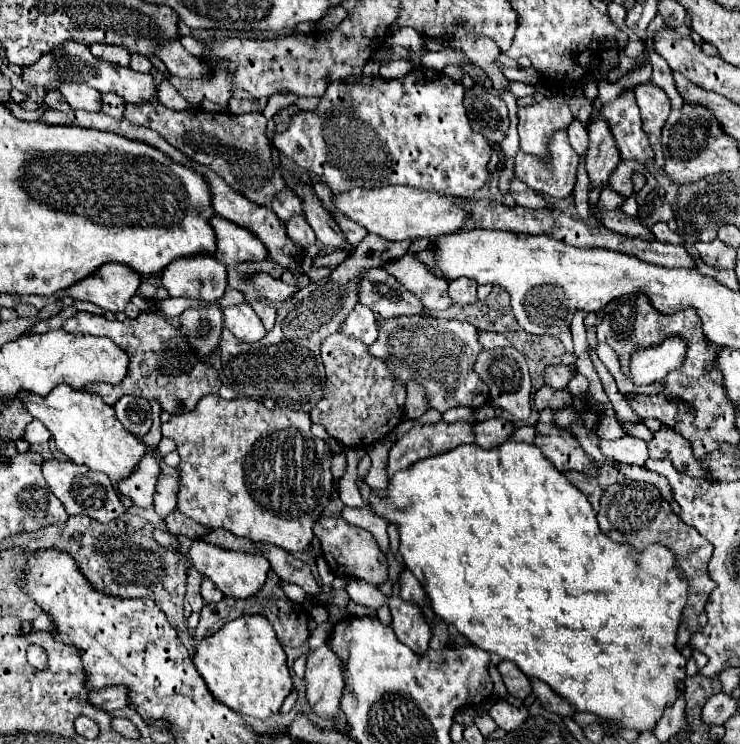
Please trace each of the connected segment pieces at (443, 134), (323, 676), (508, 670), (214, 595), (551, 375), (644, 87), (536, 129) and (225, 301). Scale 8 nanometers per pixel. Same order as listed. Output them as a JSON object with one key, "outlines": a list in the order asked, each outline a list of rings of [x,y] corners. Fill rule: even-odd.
{"outlines":[[[[423,66],[413,68],[405,78],[399,80],[385,80],[381,76],[361,76],[361,78],[345,78],[345,80],[337,80],[333,84],[329,84],[329,90],[323,94],[319,106],[311,112],[299,112],[291,118],[291,126],[287,132],[275,134],[273,136],[273,144],[275,148],[285,154],[289,160],[293,160],[295,164],[299,164],[303,170],[307,172],[315,172],[321,174],[321,178],[325,178],[327,186],[333,192],[345,192],[351,190],[355,186],[361,188],[377,188],[377,186],[389,186],[389,184],[403,184],[403,186],[411,186],[417,190],[429,190],[429,192],[437,192],[437,194],[449,194],[449,196],[473,196],[475,190],[479,190],[483,184],[487,184],[487,162],[493,154],[489,142],[485,138],[481,138],[481,134],[473,132],[469,126],[469,118],[463,106],[463,96],[465,96],[465,88],[457,82],[453,82],[449,76],[445,76],[443,72],[433,72],[433,70],[425,70]]],[[[329,644],[309,652],[307,656],[307,670],[305,670],[305,684],[307,684],[307,700],[311,708],[333,720],[341,716],[341,694],[345,688],[345,664],[333,652]]],[[[499,662],[497,666],[505,686],[507,686],[507,692],[513,694],[515,698],[527,698],[531,694],[531,686],[529,686],[529,678],[525,674],[521,674],[521,670],[517,670],[517,666],[513,662]]],[[[203,578],[201,596],[203,596],[205,604],[215,604],[215,602],[221,602],[225,598],[225,594],[221,590],[217,590],[217,586],[209,578]]],[[[565,364],[555,366],[555,368],[547,366],[547,370],[545,370],[545,382],[549,386],[557,388],[557,390],[567,388],[567,384],[569,384],[571,378],[573,378],[573,368],[571,366],[565,366]]],[[[651,82],[635,86],[635,96],[637,96],[637,106],[641,110],[643,130],[647,132],[649,142],[653,146],[655,166],[663,169],[665,157],[661,150],[661,130],[671,112],[671,100],[661,88],[657,88]]],[[[543,98],[531,106],[519,108],[519,150],[545,156],[545,146],[555,130],[563,130],[573,122],[565,98]]],[[[227,290],[225,294],[223,294],[223,298],[221,298],[221,306],[225,308],[225,306],[231,306],[231,304],[243,304],[245,302],[245,294],[241,292],[241,290]]]]}

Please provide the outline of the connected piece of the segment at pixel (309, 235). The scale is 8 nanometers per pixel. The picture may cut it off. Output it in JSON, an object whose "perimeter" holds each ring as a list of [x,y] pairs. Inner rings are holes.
{"perimeter":[[[303,216],[291,218],[291,222],[285,226],[287,226],[287,236],[293,240],[295,246],[307,248],[309,244],[315,244],[315,234]]]}

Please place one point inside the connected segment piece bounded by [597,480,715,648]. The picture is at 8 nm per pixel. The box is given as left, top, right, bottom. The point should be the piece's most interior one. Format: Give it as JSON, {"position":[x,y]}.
{"position":[635,513]}

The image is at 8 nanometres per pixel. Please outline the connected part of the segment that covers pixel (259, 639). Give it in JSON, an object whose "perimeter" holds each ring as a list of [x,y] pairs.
{"perimeter":[[[241,616],[225,624],[213,636],[203,638],[195,648],[193,664],[219,702],[253,718],[263,720],[277,714],[283,700],[293,690],[285,650],[279,644],[273,626],[263,616]]]}

